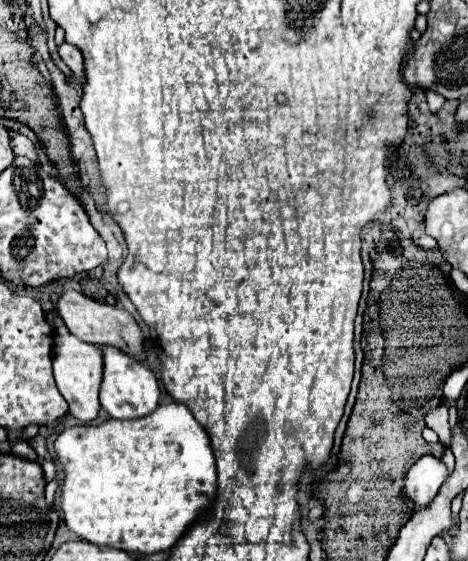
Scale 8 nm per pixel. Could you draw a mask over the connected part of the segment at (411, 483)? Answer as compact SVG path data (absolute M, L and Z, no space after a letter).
M423 456L405 472L403 494L415 504L415 510L427 508L435 500L447 476L449 472L441 460L433 456Z

